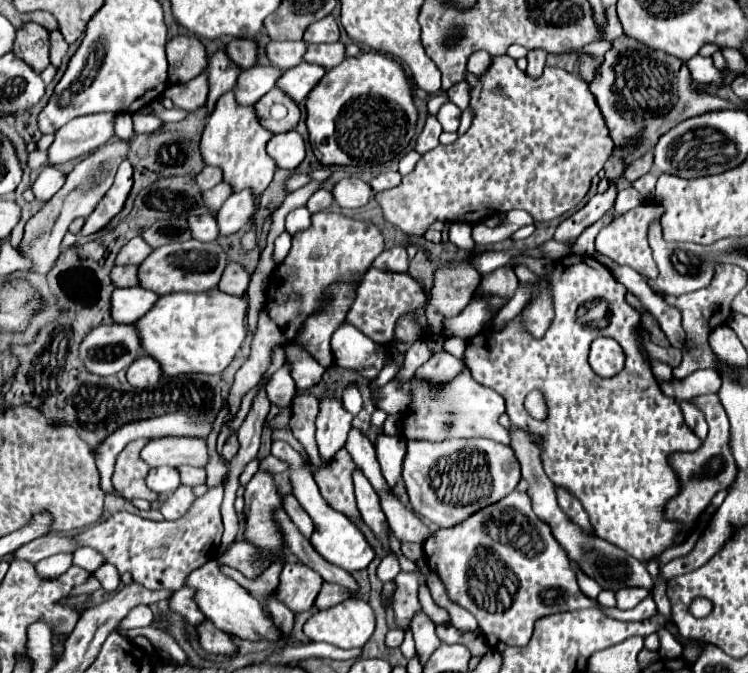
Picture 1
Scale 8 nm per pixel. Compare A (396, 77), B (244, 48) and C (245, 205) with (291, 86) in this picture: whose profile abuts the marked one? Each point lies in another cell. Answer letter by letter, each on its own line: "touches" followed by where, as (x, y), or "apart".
A: touches (315, 86)
B: apart
C: apart

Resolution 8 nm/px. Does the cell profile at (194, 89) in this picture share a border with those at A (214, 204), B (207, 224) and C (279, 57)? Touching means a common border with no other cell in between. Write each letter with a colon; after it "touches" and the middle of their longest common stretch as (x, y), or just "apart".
A: apart
B: apart
C: apart

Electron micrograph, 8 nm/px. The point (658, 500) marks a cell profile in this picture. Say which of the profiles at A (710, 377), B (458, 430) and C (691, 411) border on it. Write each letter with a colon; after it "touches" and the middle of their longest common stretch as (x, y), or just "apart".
A: touches (667, 394)
B: touches (487, 387)
C: touches (687, 424)

